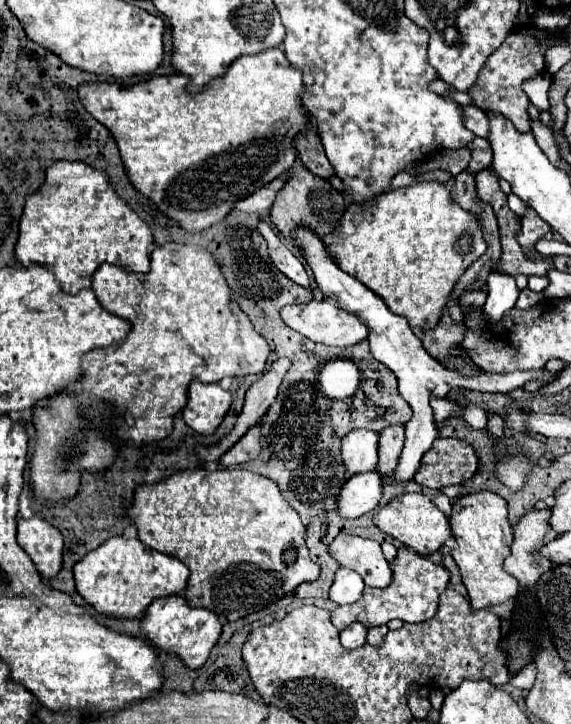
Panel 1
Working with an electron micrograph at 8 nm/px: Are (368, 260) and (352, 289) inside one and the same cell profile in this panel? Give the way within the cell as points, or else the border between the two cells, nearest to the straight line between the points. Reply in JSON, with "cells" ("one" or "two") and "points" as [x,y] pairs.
{"cells":"two","points":[[336,261],[347,274],[356,278],[361,284],[364,284],[369,290],[380,296],[383,302],[395,314],[401,315]]}

